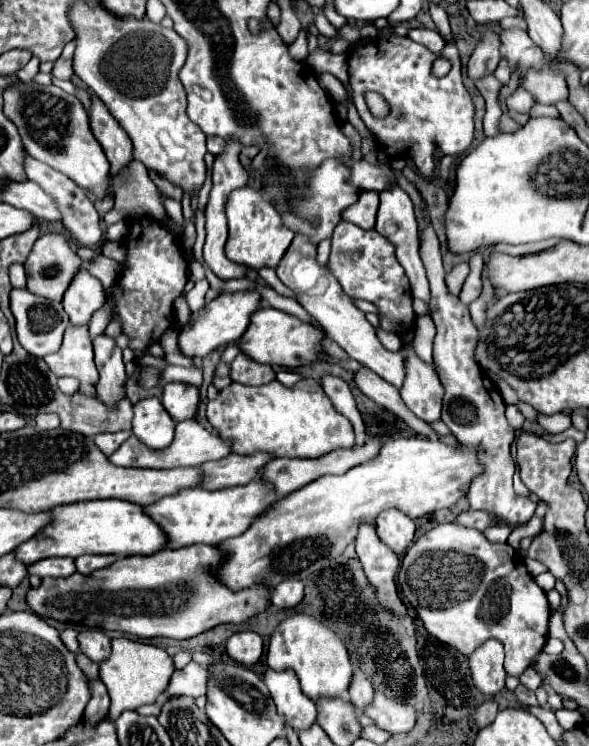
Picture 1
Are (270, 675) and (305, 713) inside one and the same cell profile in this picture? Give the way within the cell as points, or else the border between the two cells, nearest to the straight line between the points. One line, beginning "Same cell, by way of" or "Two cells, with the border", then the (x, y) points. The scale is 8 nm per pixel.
Same cell, by way of (293, 694)

